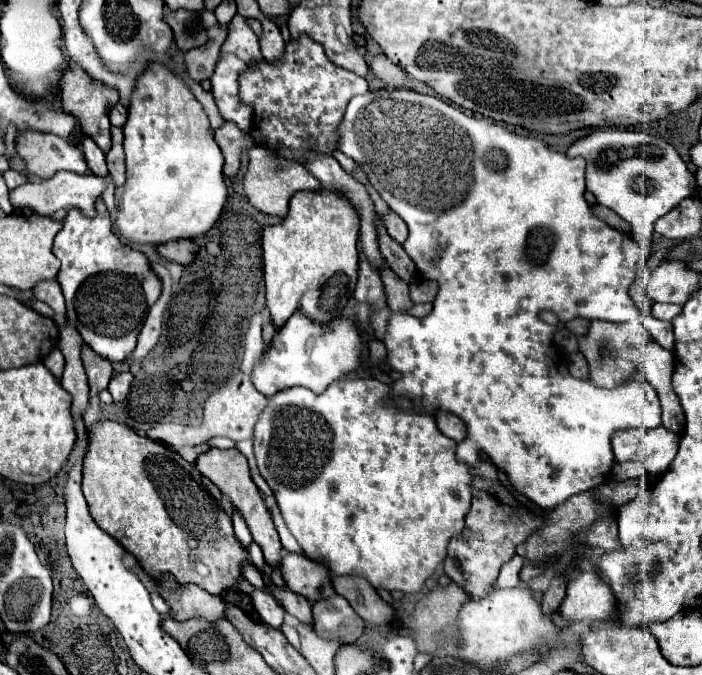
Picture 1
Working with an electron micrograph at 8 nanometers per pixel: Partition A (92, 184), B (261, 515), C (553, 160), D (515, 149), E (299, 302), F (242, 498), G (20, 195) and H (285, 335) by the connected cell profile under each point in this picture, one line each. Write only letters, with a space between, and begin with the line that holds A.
A G
B F
C D
E
H

